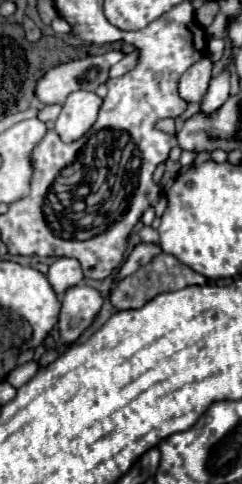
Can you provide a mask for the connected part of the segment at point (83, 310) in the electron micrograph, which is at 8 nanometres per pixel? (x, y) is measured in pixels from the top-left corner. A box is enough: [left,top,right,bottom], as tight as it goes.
[60,285,104,345]

